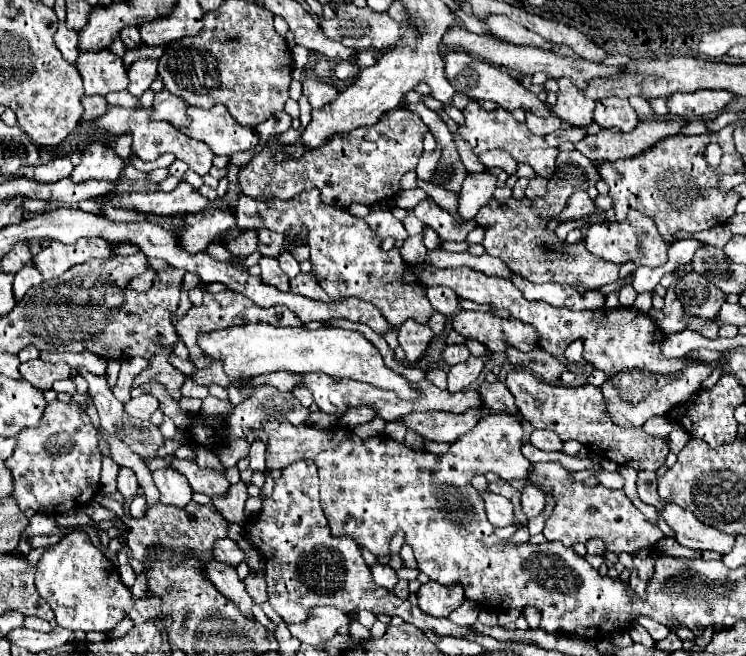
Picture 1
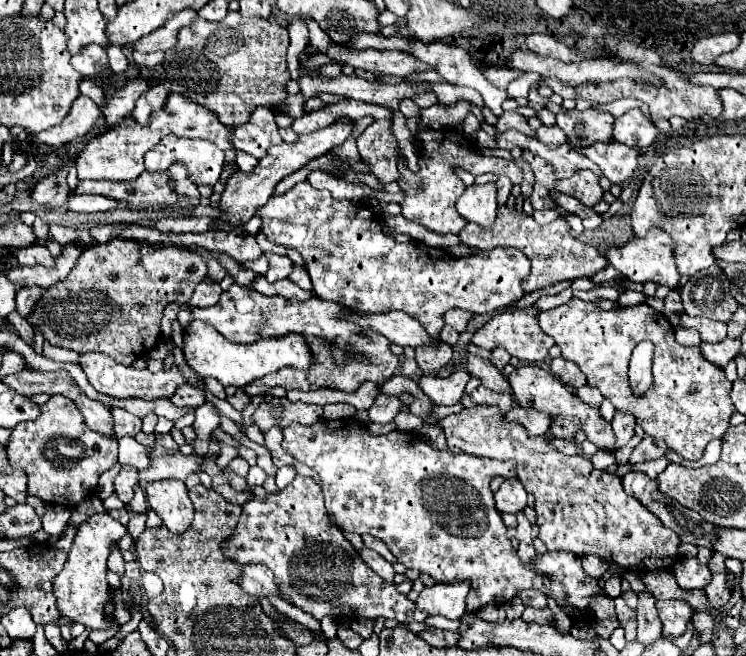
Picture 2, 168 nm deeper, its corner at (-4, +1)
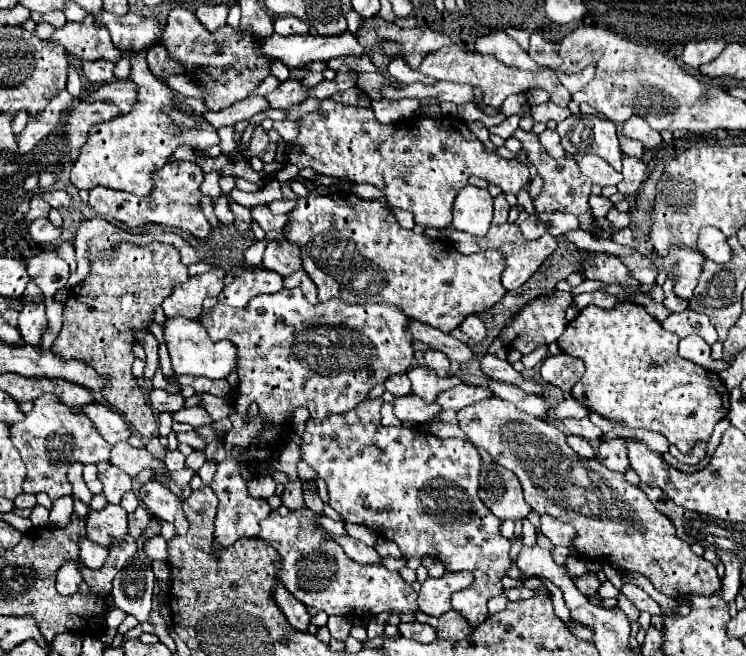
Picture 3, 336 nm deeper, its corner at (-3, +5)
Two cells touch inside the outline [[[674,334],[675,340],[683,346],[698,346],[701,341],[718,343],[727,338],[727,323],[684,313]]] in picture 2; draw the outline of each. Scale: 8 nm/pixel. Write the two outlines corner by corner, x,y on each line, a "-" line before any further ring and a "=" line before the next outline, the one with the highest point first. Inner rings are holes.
683,314
679,320
679,325
685,329
699,332
701,341
718,343
727,338
727,323
712,321
703,316
688,316
=
678,325
674,328
675,340
683,346
698,346
701,344
699,332
695,330
689,330

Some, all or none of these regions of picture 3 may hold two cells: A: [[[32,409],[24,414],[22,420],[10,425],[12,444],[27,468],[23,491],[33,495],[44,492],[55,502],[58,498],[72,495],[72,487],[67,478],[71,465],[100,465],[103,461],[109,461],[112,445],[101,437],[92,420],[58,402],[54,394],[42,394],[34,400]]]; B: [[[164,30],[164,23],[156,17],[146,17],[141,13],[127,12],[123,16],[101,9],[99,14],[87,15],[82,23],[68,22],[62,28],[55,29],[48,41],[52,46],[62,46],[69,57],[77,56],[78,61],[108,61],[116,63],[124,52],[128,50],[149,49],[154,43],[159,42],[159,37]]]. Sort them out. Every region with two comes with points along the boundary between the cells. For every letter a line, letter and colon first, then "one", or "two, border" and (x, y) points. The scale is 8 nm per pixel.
A: one
B: two, border (92, 14), (93, 21), (98, 26), (104, 27), (107, 30), (112, 43), (124, 51)

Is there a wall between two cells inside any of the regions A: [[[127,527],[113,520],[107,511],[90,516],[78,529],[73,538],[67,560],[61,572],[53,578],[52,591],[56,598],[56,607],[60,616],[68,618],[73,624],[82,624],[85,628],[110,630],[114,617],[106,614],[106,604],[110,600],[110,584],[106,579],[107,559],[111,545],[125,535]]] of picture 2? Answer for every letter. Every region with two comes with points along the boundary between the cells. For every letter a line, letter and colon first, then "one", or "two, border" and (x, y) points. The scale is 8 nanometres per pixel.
A: one

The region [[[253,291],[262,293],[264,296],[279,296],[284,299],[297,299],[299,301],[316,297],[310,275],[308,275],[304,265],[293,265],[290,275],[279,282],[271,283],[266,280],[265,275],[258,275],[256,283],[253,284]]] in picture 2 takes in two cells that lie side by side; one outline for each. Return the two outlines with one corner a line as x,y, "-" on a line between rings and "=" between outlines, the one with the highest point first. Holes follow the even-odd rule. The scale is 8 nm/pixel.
293,265
290,275
287,276
289,280
298,284
303,290
313,290
310,275
306,271
306,267
303,265
=
258,275
256,283
253,284
253,291
262,293
264,296
279,296
284,299
297,299
299,301
305,301
306,299
316,297
313,290
303,290
298,284
289,280
288,277
286,277
285,280
271,283
266,280
265,275

